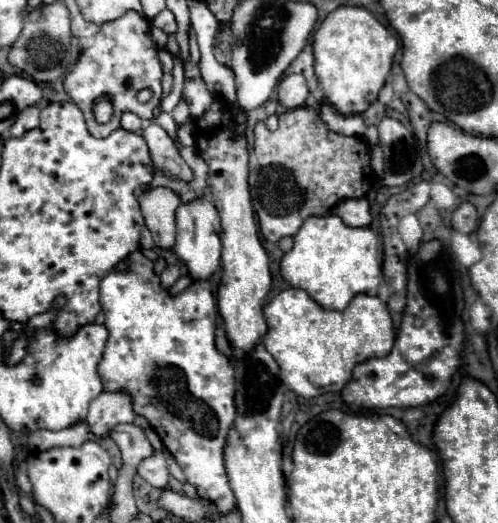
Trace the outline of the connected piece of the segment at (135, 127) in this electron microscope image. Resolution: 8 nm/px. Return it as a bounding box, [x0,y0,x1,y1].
[121,112,143,132]

